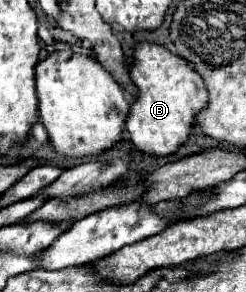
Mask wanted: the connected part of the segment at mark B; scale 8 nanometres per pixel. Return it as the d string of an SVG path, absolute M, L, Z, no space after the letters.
M148 41L134 47L130 77L138 87L138 95L130 103L130 113L126 119L126 131L130 133L132 143L136 149L152 155L174 153L188 139L196 111L208 101L202 77L182 57L174 55L164 45Z

